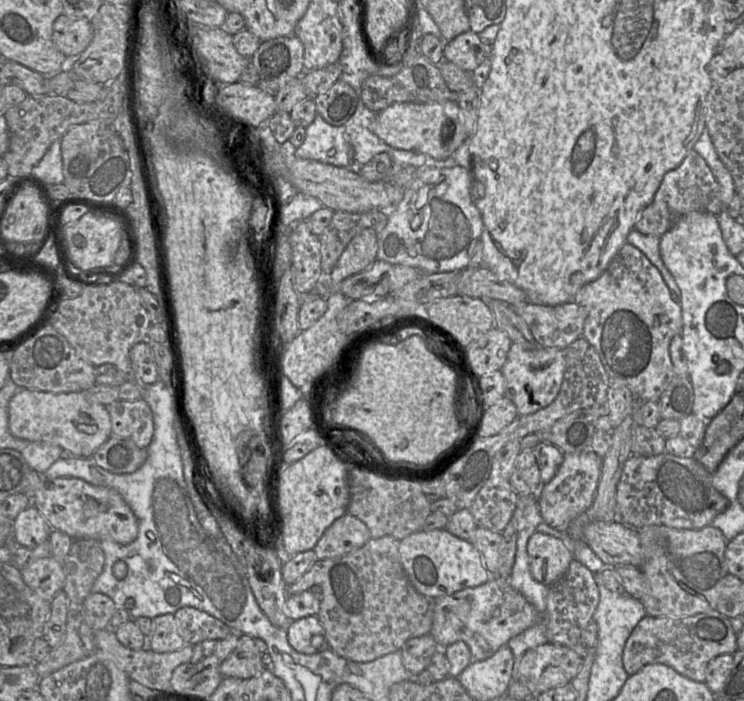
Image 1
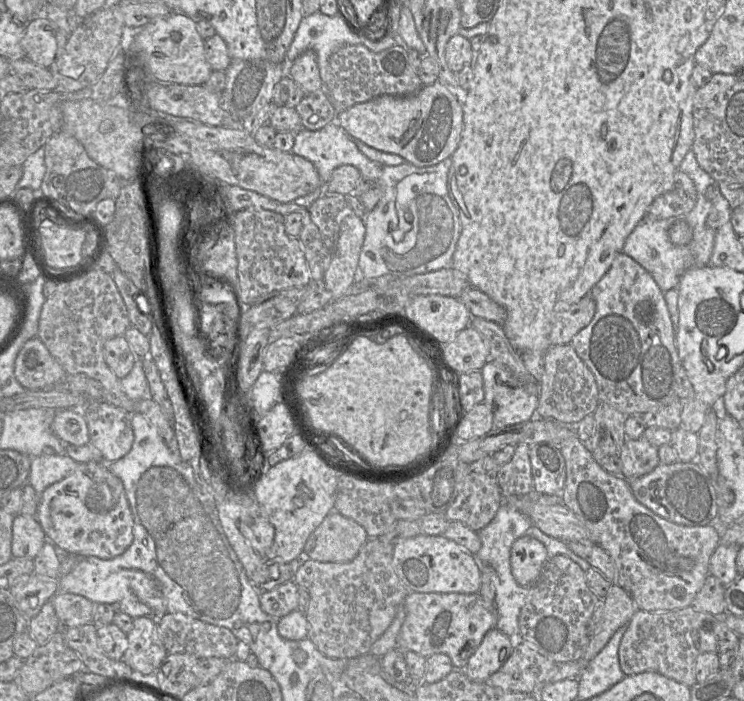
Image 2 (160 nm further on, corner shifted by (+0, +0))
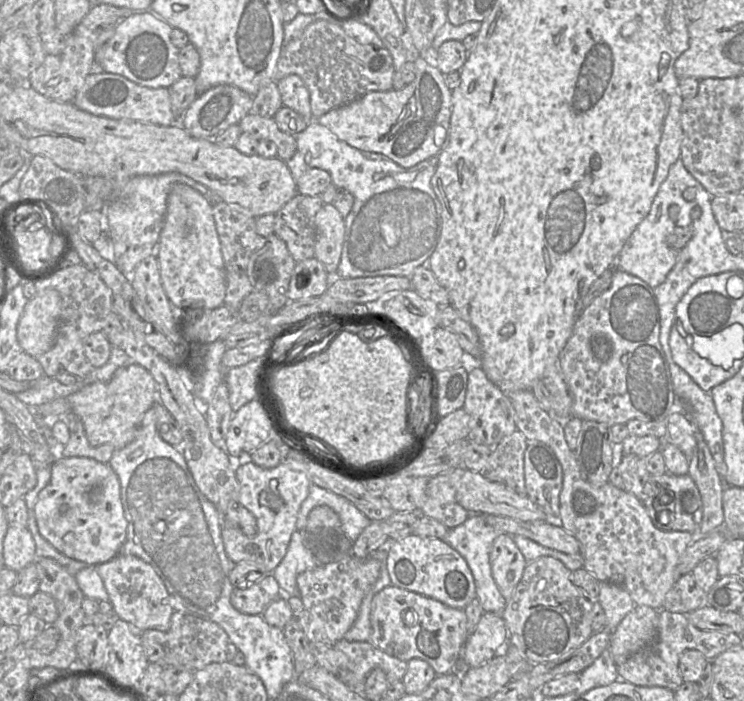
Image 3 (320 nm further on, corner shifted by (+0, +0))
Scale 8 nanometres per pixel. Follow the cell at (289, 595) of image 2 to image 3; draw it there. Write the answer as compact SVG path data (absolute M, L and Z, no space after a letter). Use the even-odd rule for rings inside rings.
M268 575L248 588L235 588L230 602L241 613L261 615L265 608L279 597L285 596L276 579Z

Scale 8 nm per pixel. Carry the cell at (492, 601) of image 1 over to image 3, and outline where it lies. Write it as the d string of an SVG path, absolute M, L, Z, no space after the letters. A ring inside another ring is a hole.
M393 585L386 586L373 596L370 623L370 644L406 662L414 658L422 659L438 675L456 671L469 636L463 609L449 607L435 599Z

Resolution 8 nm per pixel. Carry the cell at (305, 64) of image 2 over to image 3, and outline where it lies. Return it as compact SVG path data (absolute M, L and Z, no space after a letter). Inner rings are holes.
M290 74L277 82L282 105L299 113L305 119L312 120L310 95L303 80L296 74Z

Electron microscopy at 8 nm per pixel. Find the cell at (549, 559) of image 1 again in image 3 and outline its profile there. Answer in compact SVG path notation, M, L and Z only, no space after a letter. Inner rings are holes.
M501 533L494 539L489 560L494 581L508 602L527 565L512 535Z

